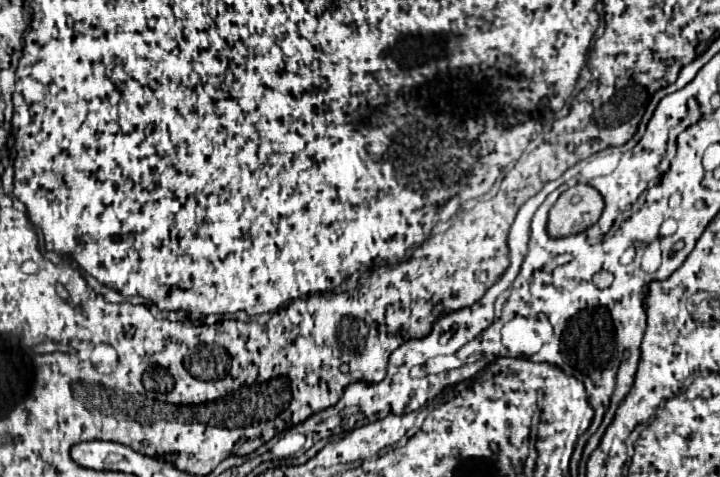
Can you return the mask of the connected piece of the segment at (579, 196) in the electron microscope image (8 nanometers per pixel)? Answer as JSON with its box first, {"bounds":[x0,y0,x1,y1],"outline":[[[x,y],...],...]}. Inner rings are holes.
{"bounds":[548,184,604,238],"outline":[[[590,184],[570,186],[550,208],[548,232],[554,238],[578,234],[596,224],[602,210],[604,198],[596,188],[592,188]]]}

